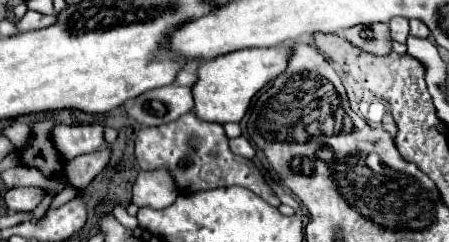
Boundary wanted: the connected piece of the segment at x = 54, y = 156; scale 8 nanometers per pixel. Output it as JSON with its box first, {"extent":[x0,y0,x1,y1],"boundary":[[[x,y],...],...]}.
{"extent":[22,119,62,177],"boundary":[[[44,119],[44,123],[34,123],[32,147],[26,147],[22,151],[22,161],[28,163],[30,167],[40,169],[46,177],[58,175],[62,171],[60,155],[58,155],[58,151],[54,149],[54,145],[48,137],[52,127],[54,127],[54,123],[48,121],[48,119]]]}

